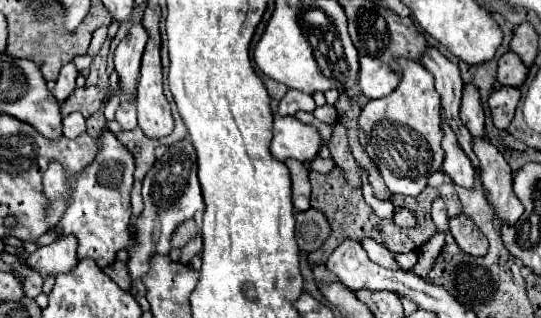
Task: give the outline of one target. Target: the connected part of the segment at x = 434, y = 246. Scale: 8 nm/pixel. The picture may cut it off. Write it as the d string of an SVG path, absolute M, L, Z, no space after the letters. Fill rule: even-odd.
M437 231L437 233L419 249L419 261L417 261L417 265L411 269L411 273L415 273L417 277L425 279L425 277L429 275L429 271L433 269L435 259L437 259L437 255L441 253L443 245L445 245L445 233Z

